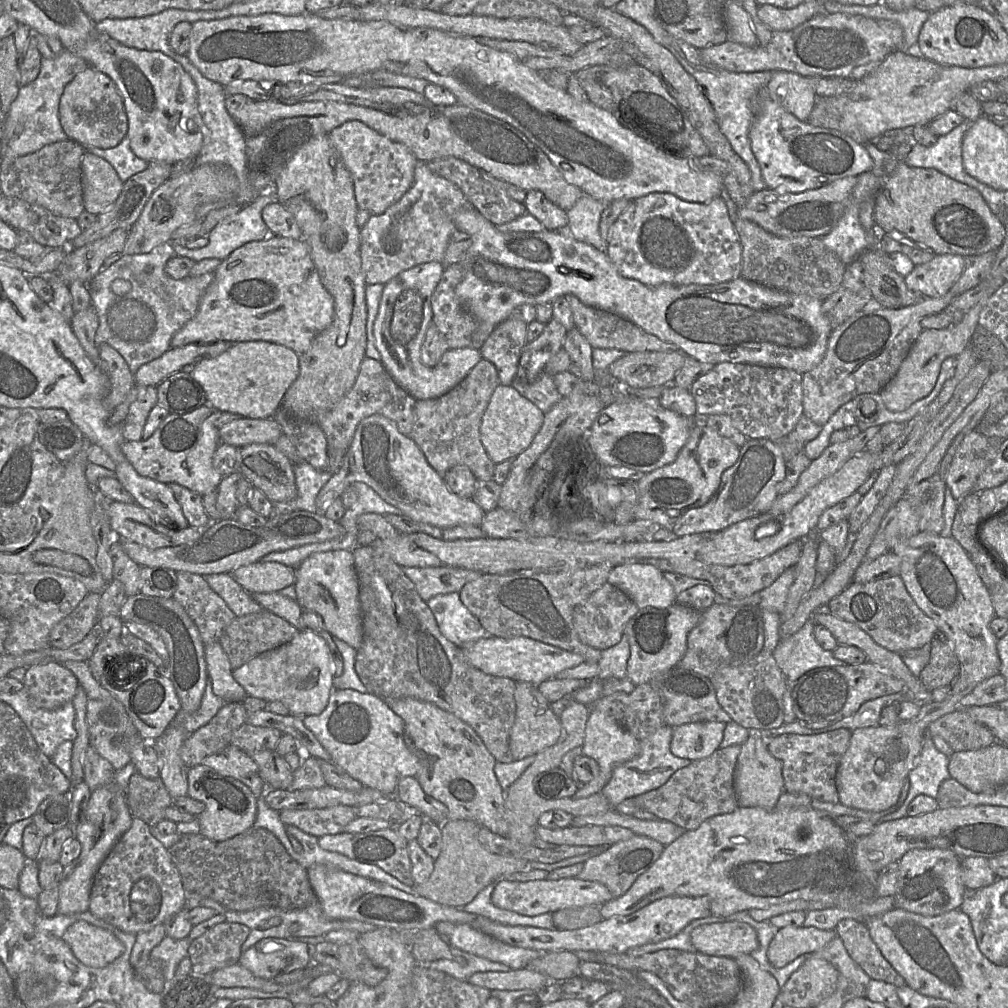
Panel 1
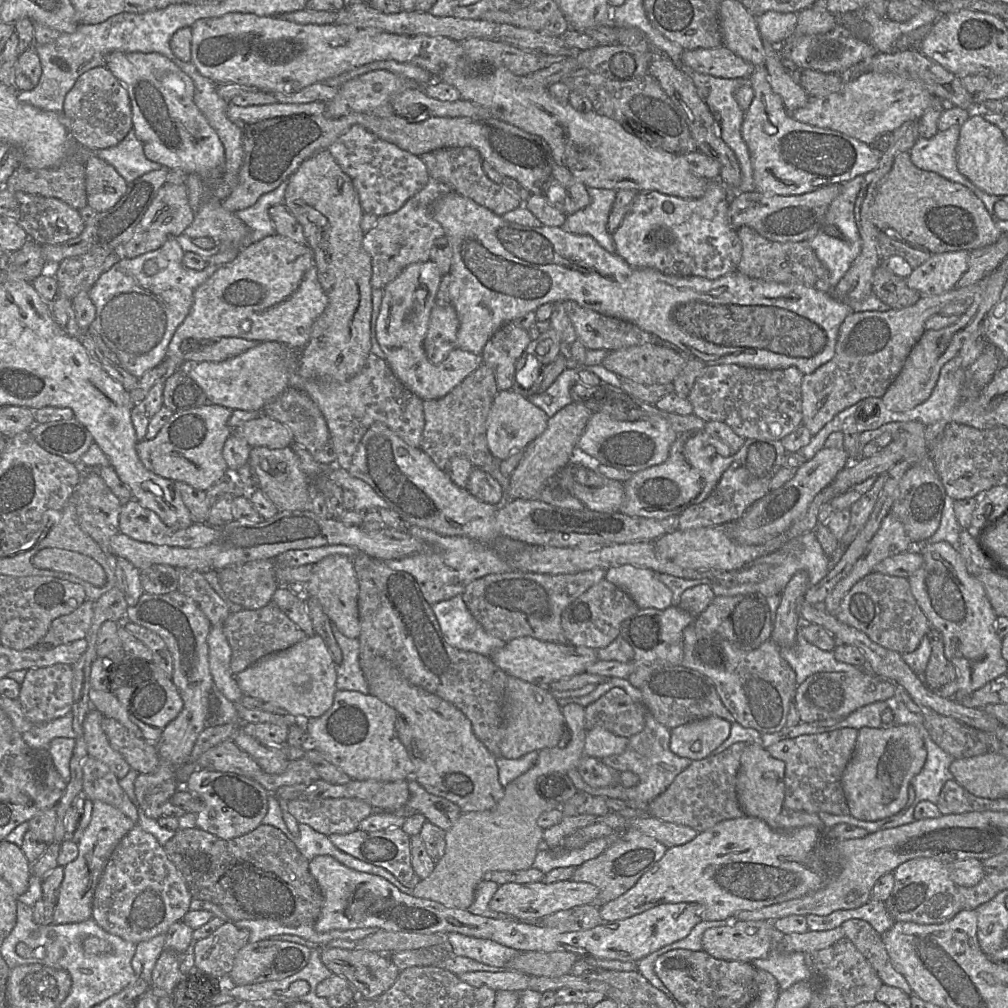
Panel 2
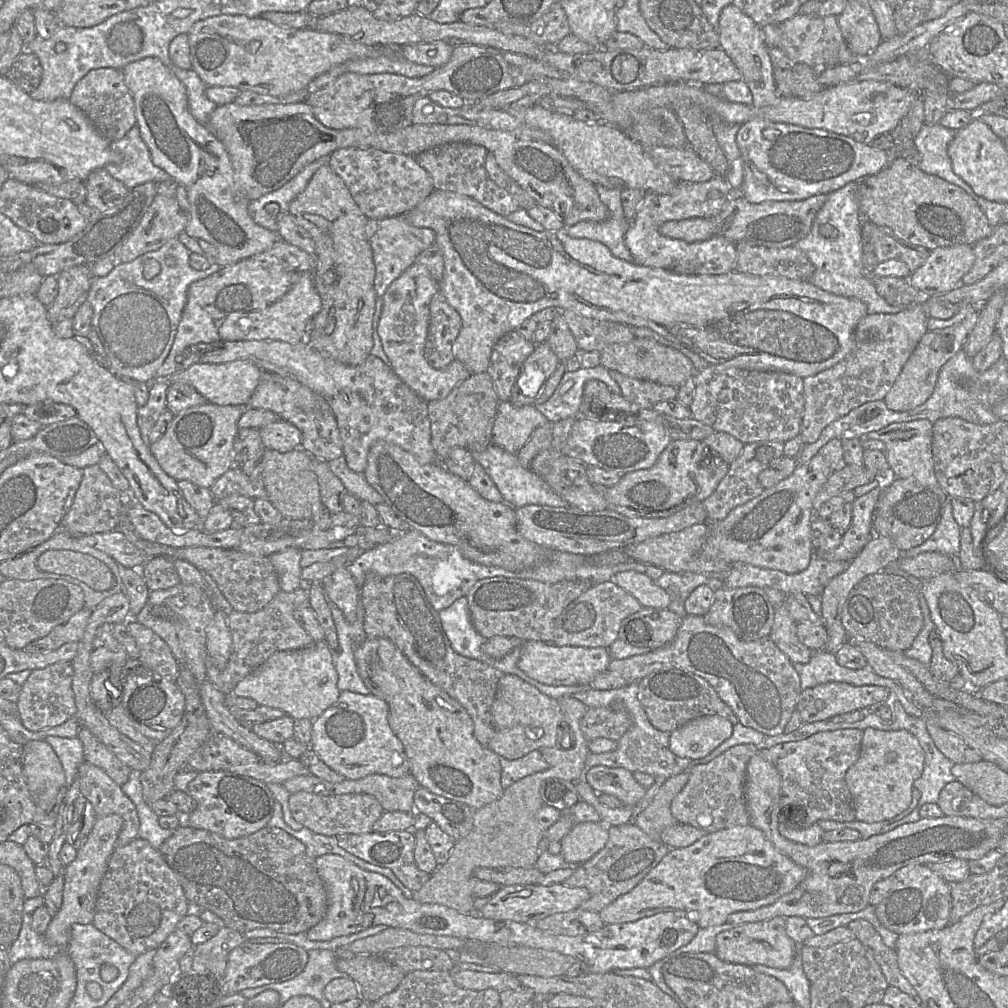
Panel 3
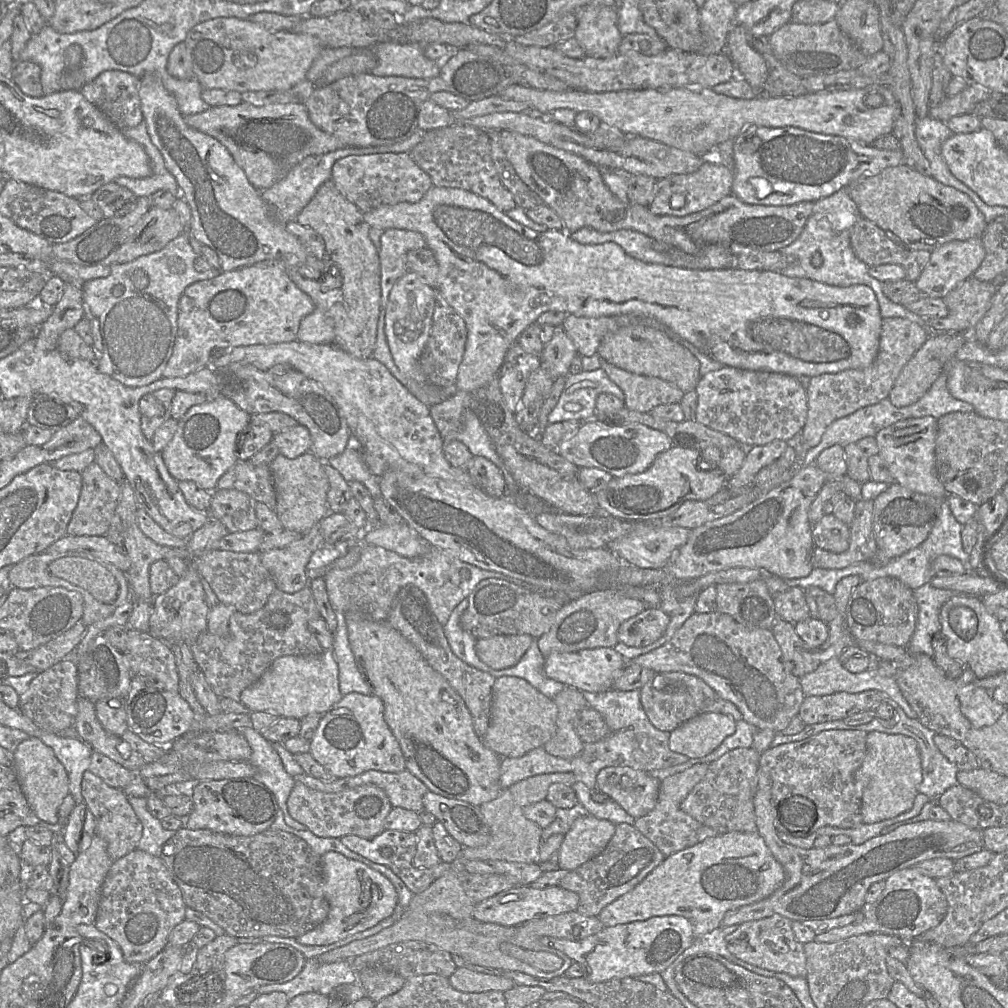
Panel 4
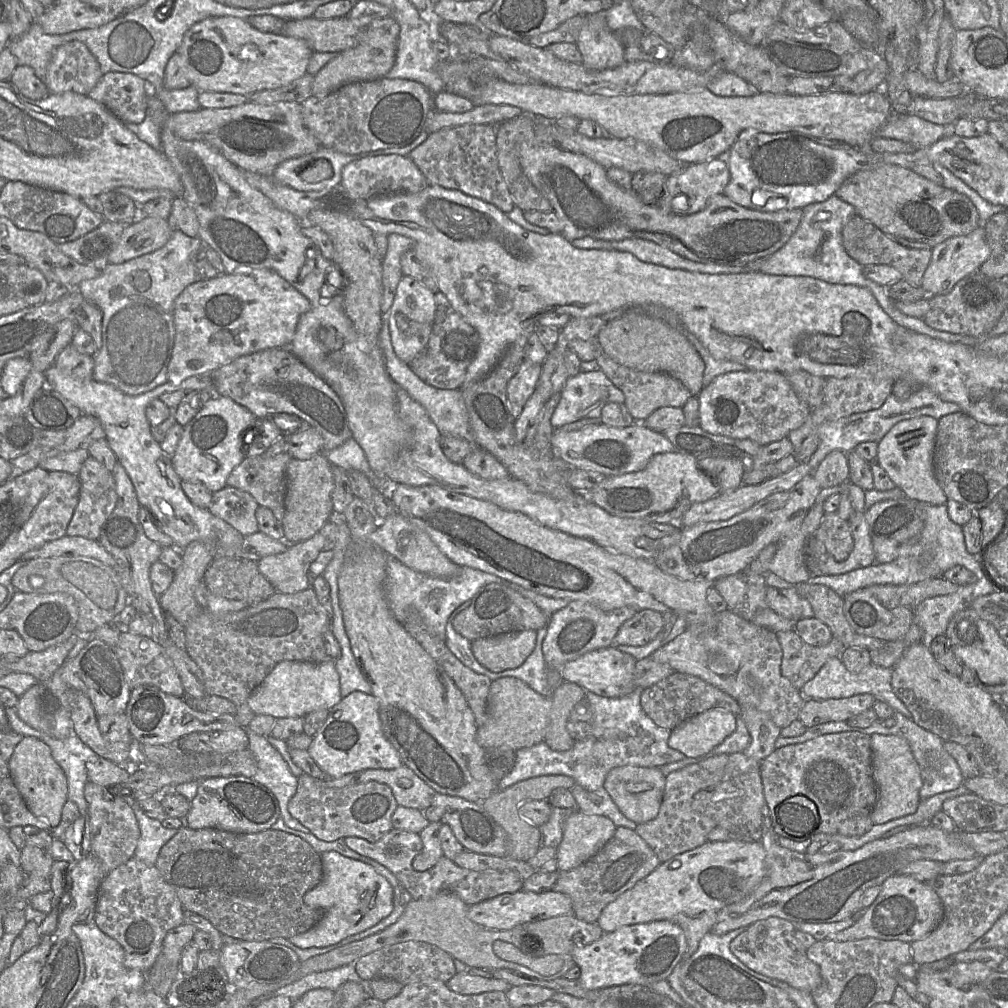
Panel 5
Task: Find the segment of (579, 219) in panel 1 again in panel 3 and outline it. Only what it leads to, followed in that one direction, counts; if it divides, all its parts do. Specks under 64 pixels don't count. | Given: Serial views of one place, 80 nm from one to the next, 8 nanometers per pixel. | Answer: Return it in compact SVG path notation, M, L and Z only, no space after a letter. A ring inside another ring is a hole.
M599 184L595 185L595 189L600 200L608 208L608 219L602 222L580 221L566 227L566 232L572 238L599 241L607 246L615 257L633 263L633 257L624 241L629 221L623 213L621 190L608 189Z

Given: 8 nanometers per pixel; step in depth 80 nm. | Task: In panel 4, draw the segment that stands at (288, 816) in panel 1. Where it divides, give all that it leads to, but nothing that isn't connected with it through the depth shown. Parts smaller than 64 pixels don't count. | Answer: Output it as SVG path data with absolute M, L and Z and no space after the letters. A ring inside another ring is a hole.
M296 781L288 797L290 816L316 836L342 838L356 835L371 839L383 832L384 820L392 809L385 791L374 784L361 785L335 793L321 792Z

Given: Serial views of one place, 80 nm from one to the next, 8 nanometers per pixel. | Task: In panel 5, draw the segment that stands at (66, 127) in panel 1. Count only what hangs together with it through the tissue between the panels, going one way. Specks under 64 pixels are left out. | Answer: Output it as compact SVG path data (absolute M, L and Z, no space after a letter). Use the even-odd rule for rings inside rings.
M110 72L104 74L88 97L104 105L123 123L139 124L147 115L147 100L150 87L148 83L135 74Z

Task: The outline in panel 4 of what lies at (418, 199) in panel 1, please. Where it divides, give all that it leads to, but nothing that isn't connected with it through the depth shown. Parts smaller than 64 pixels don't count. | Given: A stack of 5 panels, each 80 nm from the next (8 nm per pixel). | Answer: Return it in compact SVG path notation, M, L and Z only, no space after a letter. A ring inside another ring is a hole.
M387 229L380 238L378 249L381 271L381 306L386 308L395 283L407 272L406 259L412 250L426 247L424 236L418 232Z

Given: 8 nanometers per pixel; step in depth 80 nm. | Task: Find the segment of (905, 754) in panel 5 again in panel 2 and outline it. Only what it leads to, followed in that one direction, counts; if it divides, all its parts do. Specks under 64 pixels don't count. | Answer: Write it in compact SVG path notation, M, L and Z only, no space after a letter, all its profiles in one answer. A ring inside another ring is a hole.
M913 725L859 729L853 756L841 778L850 815L873 822L894 816L904 809L911 780L922 770L926 756L919 730Z

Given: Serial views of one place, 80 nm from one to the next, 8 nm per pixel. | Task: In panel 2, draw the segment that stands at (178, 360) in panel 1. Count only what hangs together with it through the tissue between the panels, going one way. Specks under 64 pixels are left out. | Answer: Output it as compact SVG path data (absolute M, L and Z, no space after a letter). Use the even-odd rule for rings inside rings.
M235 337L220 338L206 346L185 352L184 363L222 362L246 352L259 343L261 342Z

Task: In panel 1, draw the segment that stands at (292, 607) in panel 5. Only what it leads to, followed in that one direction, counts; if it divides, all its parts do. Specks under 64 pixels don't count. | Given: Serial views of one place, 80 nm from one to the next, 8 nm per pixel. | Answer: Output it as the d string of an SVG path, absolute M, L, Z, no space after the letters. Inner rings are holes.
M263 609L258 613L235 617L223 631L219 642L229 659L232 670L235 670L255 656L289 642L297 632L298 630L288 621Z

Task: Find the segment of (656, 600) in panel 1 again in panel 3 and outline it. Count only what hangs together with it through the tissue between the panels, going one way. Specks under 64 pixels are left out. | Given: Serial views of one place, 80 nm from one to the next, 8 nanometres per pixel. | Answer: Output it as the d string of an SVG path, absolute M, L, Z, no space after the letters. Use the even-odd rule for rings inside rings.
M634 570L619 572L611 582L635 597L643 608L666 609L670 603L669 594L643 573Z

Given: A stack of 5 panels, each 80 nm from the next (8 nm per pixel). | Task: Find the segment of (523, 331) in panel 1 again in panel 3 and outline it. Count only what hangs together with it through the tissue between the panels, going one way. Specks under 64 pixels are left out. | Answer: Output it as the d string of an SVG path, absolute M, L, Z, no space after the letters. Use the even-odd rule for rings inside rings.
M513 330L502 336L493 347L488 372L500 401L510 401L514 385L517 381L518 385L522 384L522 367L535 345L518 330Z

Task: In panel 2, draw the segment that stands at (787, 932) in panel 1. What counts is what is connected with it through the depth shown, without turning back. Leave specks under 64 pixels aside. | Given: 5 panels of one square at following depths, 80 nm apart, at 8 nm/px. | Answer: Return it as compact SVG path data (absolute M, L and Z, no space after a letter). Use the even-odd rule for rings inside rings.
M840 927L827 931L810 931L805 933L785 934L781 938L782 952L812 952L827 948L844 938Z

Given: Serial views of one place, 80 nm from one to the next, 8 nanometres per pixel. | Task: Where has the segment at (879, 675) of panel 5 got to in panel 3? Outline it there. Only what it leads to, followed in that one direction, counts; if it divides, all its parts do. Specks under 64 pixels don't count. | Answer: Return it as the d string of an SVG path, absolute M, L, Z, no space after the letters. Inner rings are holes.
M813 651L808 663L794 663L793 666L800 678L802 690L828 682L843 682L853 686L882 686L890 691L890 696L900 701L909 715L923 717L922 709L906 697L905 691L897 682L877 675L868 667L859 670L843 667L832 652Z

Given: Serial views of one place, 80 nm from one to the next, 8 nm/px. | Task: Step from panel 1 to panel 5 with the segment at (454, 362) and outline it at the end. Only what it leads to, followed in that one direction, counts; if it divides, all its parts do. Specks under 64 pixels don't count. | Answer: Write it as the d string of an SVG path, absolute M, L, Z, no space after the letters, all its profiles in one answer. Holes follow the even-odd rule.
M403 275L388 313L388 321L394 352L404 363L410 364L427 345L434 324L435 312L435 293L415 278Z

